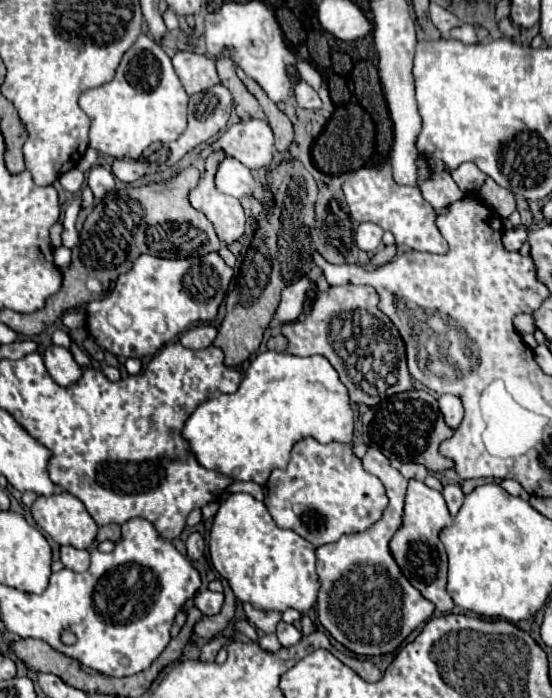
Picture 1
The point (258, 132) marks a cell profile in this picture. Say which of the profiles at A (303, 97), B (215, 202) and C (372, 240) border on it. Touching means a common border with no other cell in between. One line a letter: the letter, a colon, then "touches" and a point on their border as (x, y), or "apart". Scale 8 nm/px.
A: apart
B: touches (215, 152)
C: apart

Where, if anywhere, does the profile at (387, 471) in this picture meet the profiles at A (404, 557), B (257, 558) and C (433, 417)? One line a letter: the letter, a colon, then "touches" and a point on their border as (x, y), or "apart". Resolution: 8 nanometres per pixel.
A: touches (397, 562)
B: touches (317, 577)
C: touches (380, 451)

